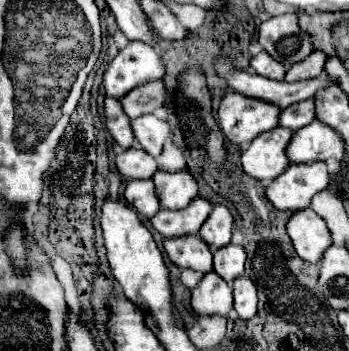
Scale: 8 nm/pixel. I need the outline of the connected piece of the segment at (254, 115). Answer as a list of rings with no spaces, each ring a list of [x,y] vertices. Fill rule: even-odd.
[[[228,93],[218,109],[220,129],[232,143],[248,143],[256,135],[280,125],[282,109],[264,99]]]

